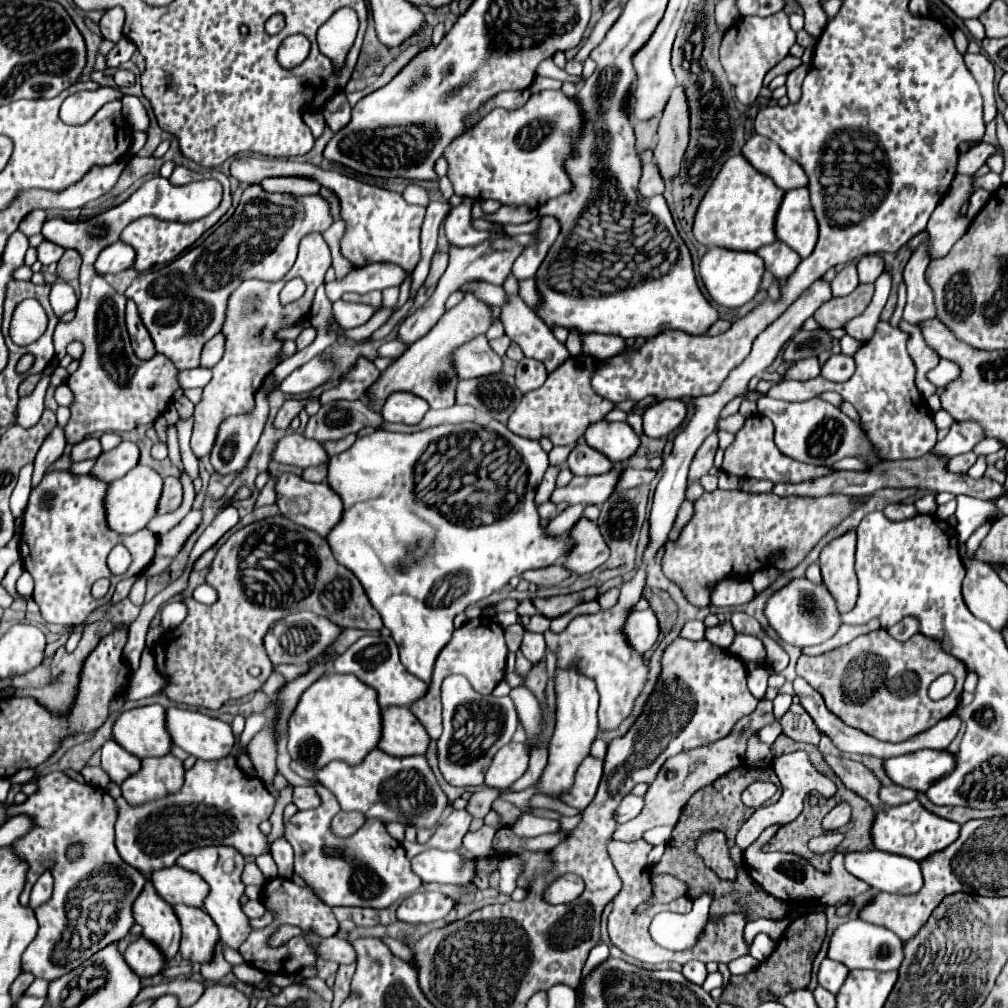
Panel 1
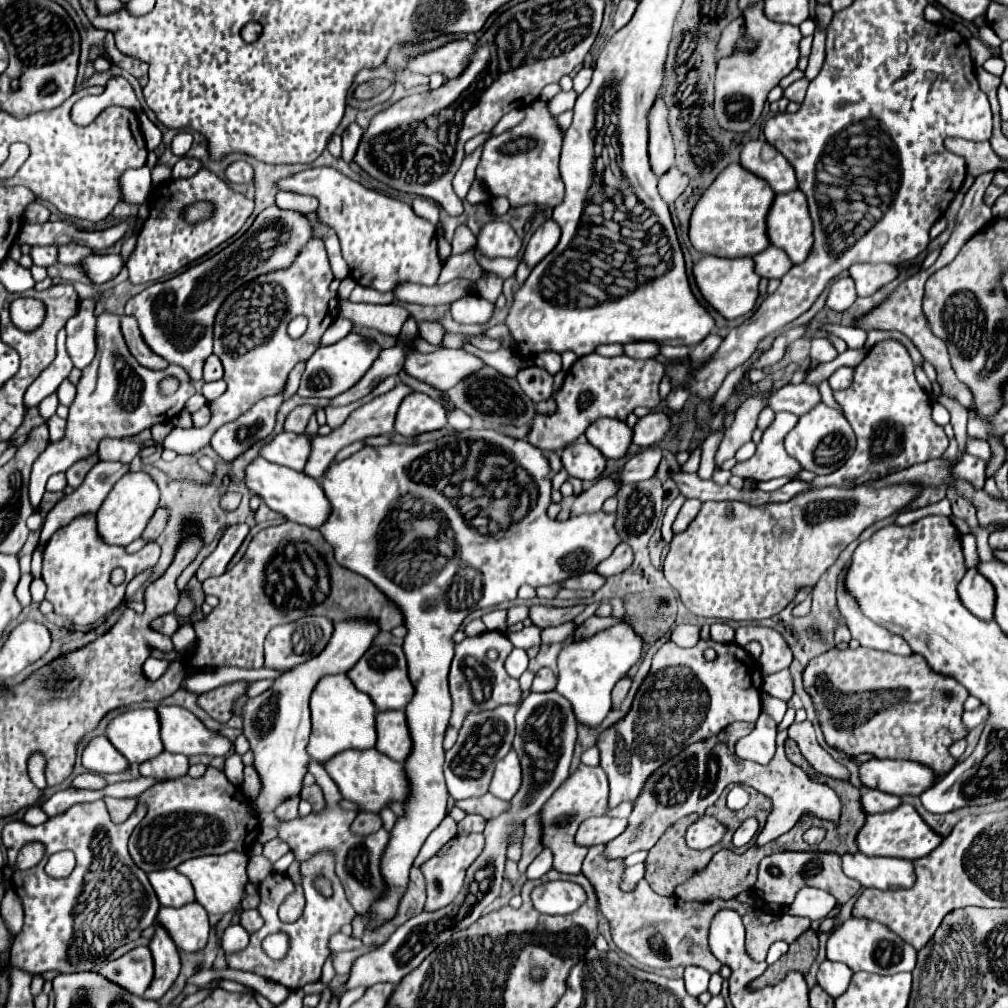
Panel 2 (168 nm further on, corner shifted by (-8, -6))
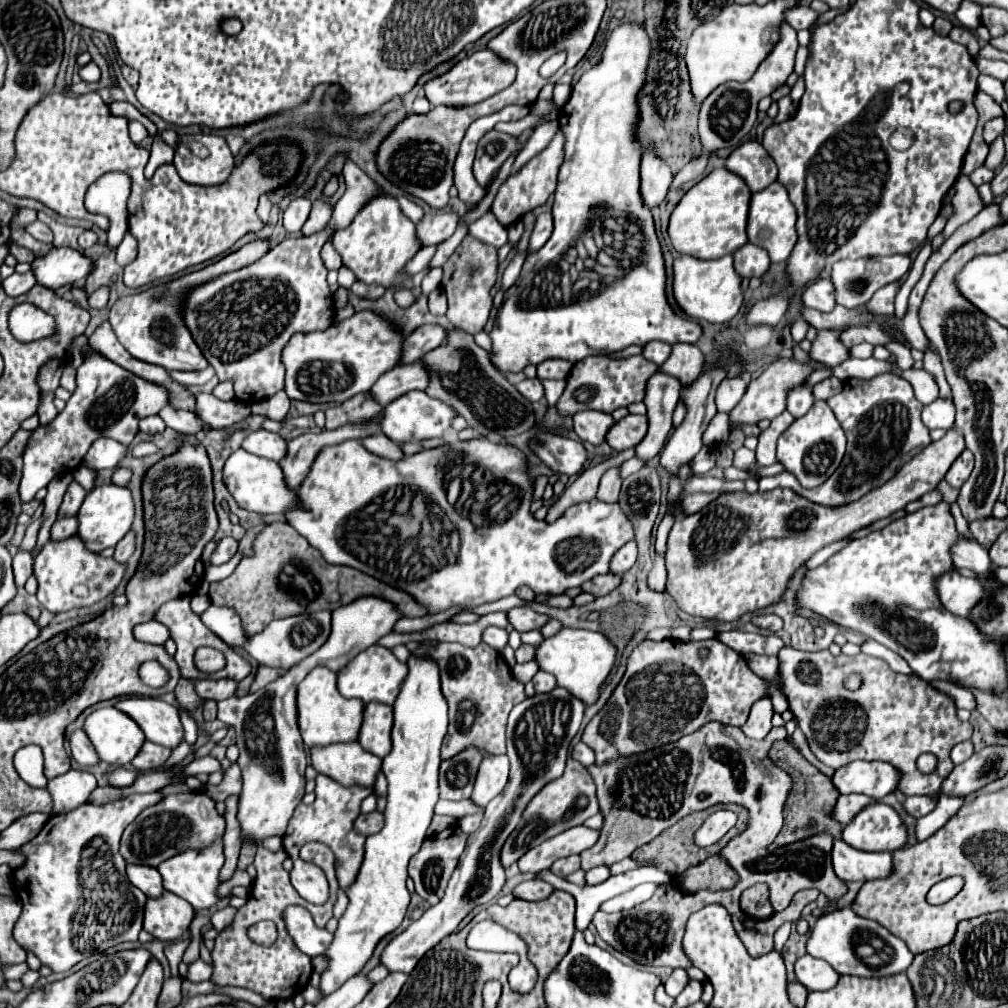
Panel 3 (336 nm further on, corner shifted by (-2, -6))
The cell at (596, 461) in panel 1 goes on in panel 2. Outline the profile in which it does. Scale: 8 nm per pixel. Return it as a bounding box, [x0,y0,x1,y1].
[562,443,606,481]

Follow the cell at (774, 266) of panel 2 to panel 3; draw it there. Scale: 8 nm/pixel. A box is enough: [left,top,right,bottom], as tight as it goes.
[734,243,770,277]

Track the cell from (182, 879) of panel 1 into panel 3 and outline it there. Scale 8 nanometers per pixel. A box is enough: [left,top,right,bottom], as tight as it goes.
[126,865,162,897]

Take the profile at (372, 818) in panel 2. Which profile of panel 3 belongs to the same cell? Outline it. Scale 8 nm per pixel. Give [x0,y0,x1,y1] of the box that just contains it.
[354,811,384,837]

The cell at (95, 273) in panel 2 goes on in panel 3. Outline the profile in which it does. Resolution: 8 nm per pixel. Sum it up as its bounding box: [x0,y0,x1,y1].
[30,247,92,289]

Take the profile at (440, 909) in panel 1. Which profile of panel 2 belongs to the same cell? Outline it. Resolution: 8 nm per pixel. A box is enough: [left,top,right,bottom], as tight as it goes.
[422,833,484,911]

